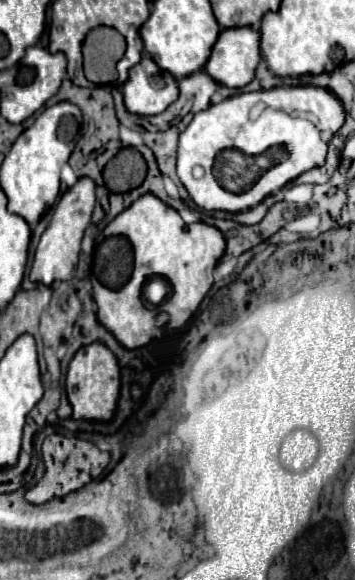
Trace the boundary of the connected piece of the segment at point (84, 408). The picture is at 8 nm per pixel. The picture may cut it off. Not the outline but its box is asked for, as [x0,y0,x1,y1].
[67,343,121,419]

